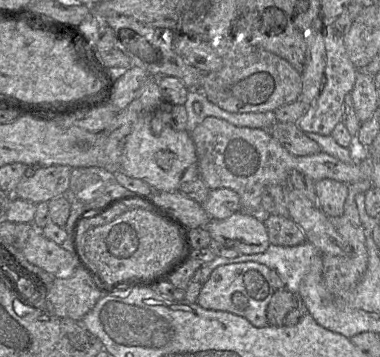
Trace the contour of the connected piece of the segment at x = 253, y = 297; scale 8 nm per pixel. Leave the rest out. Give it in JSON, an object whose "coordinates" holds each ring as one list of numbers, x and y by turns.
{"coordinates":[[246,261,216,267,203,285,196,303,204,309,226,311,246,318,255,327,268,325,266,309,277,290,270,280,270,268,266,265]]}

